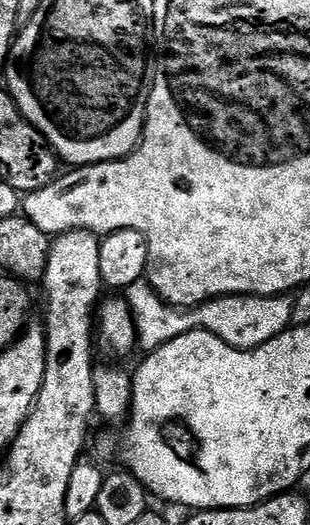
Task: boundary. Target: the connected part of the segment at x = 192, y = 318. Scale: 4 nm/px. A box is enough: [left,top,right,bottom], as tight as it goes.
[124,279,294,353]

